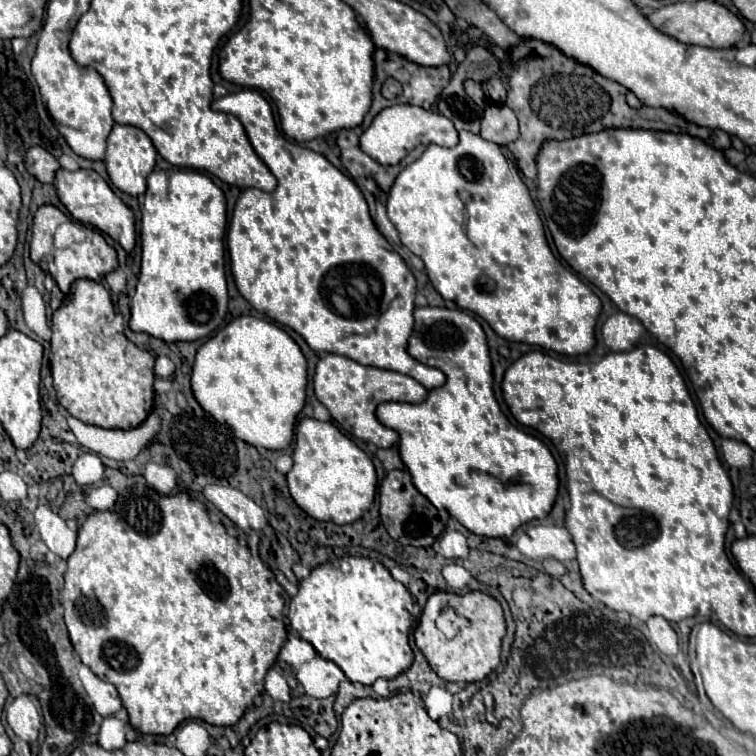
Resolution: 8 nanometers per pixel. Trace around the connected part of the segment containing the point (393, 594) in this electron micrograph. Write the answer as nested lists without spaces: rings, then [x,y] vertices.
[[[365,557],[323,563],[299,583],[299,593],[289,603],[291,627],[309,641],[321,657],[335,661],[351,683],[373,685],[375,679],[393,679],[413,661],[409,647],[413,597],[391,573]]]

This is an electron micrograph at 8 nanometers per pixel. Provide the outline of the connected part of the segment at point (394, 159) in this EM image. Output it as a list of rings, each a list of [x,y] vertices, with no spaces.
[[[393,105],[389,109],[383,109],[383,113],[379,113],[373,119],[371,127],[361,135],[361,149],[373,161],[377,161],[381,165],[397,165],[419,143],[423,143],[423,145],[435,143],[441,147],[455,147],[459,143],[457,129],[441,113],[425,111],[415,105]]]

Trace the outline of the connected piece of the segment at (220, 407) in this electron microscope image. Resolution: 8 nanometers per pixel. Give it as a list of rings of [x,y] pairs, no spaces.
[[[241,315],[219,329],[211,339],[207,339],[195,357],[191,389],[199,405],[213,415],[219,423],[229,425],[237,439],[265,449],[285,449],[293,439],[295,419],[305,405],[305,387],[307,387],[307,359],[301,353],[299,345],[275,323]]]

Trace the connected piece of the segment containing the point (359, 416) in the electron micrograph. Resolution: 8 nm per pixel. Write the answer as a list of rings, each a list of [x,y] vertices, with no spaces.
[[[327,355],[317,363],[313,387],[317,399],[329,409],[331,417],[353,437],[369,441],[377,447],[393,447],[399,441],[397,431],[383,427],[375,417],[375,409],[385,401],[403,401],[403,403],[421,403],[427,397],[427,389],[417,383],[413,377],[403,373],[385,371],[369,365],[361,365],[343,355]]]

